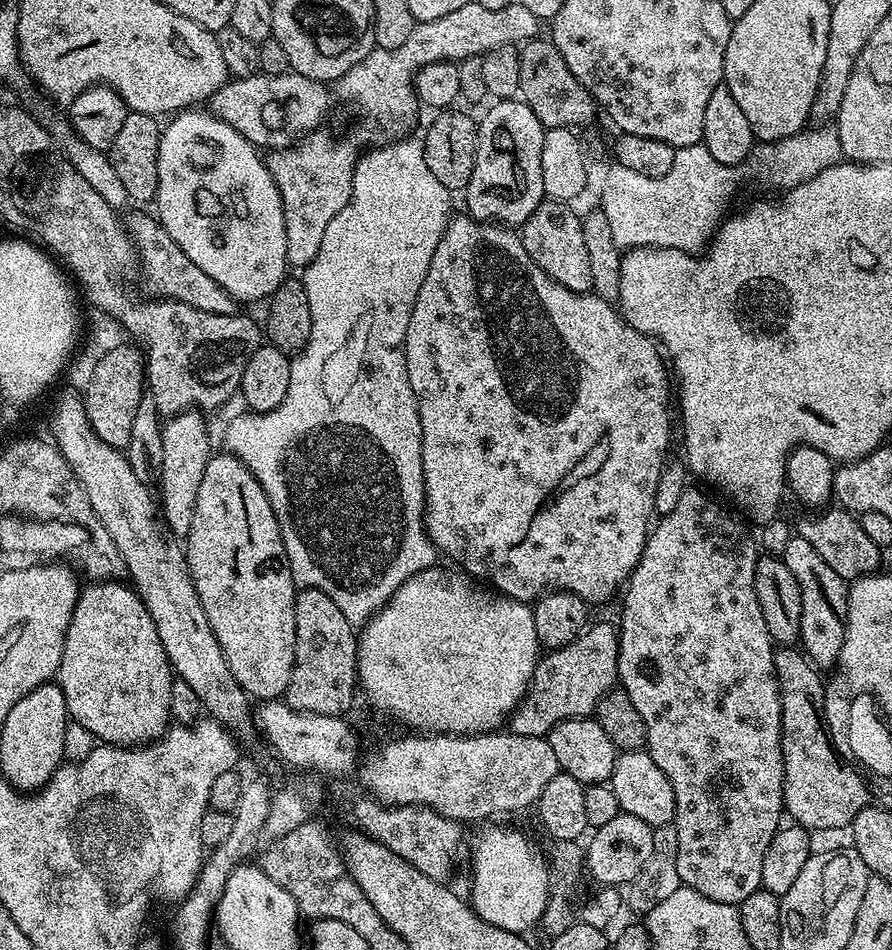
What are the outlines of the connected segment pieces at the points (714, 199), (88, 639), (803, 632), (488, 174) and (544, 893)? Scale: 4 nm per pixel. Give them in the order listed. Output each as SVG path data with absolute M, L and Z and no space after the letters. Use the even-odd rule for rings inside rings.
M703 142L676 149L674 166L663 178L645 178L621 164L612 166L604 176L602 199L613 242L621 250L682 248L695 253L700 250L696 248L703 249L721 223L720 214L728 199L736 192L736 172L733 165L718 162Z
M96 582L88 587L81 591L80 599L76 602L76 609L64 639L64 653L62 654L62 662L60 663L58 673L58 683L64 692L64 704L68 708L69 717L75 723L85 727L97 741L105 744L115 744L117 746L143 746L151 744L153 740L159 740L170 727L170 686L174 679L172 666L168 662L168 655L158 638L158 630L146 610L144 601L136 595L135 591L127 583Z
M799 534L793 535L782 554L786 566L798 578L798 586L802 590L802 626L800 627L799 647L813 664L821 669L831 669L839 661L840 651L844 645L846 624L848 623L848 590L849 585L802 538Z
M500 98L484 117L479 117L476 129L476 157L474 170L466 189L468 195L467 215L475 220L499 222L505 226L522 226L530 214L545 199L542 186L542 138L546 131L538 122L534 110L520 98Z
M488 828L476 841L472 844L472 896L470 895L470 903L472 909L477 912L483 920L490 922L490 926L498 926L507 932L515 932L517 934L527 933L527 928L535 929L539 925L540 920L543 918L544 912L547 910L548 898L550 895L550 882L548 884L548 868L544 865L546 863L545 857L539 855L540 852L523 836L520 832L515 832L512 828Z

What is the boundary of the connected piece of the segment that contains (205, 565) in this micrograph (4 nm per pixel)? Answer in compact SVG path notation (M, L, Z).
M231 454L223 455L213 455L209 459L206 474L202 474L202 486L198 486L198 502L194 506L194 526L190 526L190 534L186 537L188 568L192 572L192 585L196 587L196 593L202 602L202 610L210 622L210 630L214 634L214 638L218 638L218 646L222 646L226 666L230 666L230 674L234 674L234 678L240 687L248 693L249 697L256 699L257 696L257 701L267 702L283 697L287 693L288 683L292 677L294 654L296 653L296 594L298 585L292 578L280 527L262 486L254 478L252 471L239 458Z

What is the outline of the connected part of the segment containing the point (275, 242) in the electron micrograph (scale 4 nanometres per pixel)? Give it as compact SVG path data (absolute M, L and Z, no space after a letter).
M184 110L173 115L169 119L172 121L166 124L163 129L160 137L160 149L158 150L158 190L154 201L155 215L158 217L161 226L170 234L170 238L174 238L176 245L186 254L186 258L190 258L190 262L194 262L194 266L198 266L206 275L214 278L214 282L218 282L218 286L222 286L237 302L244 302L244 300L267 301L271 297L272 291L286 279L287 272L284 271L289 271L290 268L288 247L286 246L284 203L280 197L280 192L276 189L276 183L272 181L272 176L268 172L268 165L262 159L261 153L245 136L238 134L238 130L234 130L234 126L230 126L212 115L211 111L196 111L200 110Z

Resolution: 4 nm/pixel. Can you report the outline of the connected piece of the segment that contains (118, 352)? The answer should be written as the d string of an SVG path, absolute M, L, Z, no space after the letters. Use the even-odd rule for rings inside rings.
M121 342L116 349L110 350L98 362L91 376L91 385L82 396L92 432L110 447L121 450L128 447L138 402L142 402L146 395L146 356L137 348L131 348L128 342Z

